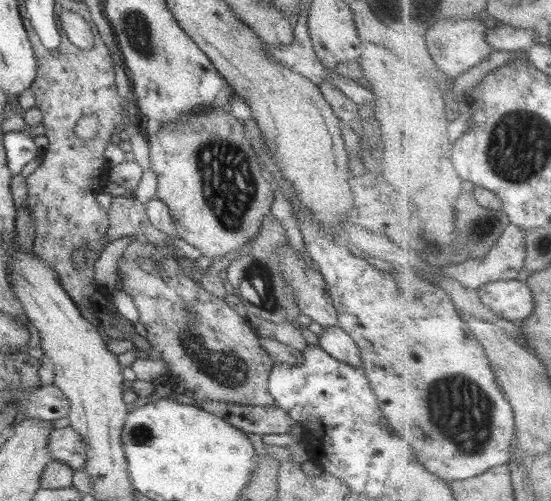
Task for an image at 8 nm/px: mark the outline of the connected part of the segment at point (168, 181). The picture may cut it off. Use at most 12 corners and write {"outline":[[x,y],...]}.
{"outline":[[222,109],[153,127],[155,197],[212,261],[270,218],[246,128]]}

